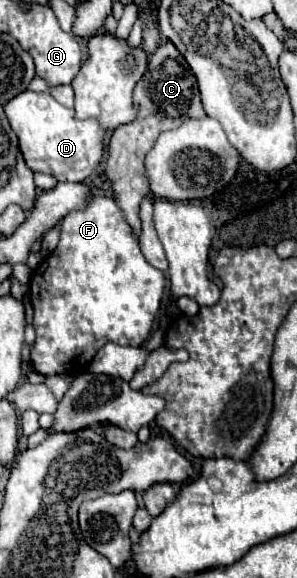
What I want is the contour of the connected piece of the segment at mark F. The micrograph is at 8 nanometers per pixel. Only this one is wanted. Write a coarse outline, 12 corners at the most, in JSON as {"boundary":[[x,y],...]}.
{"boundary":[[113,197],[31,277],[33,369],[143,345],[165,293]]}

